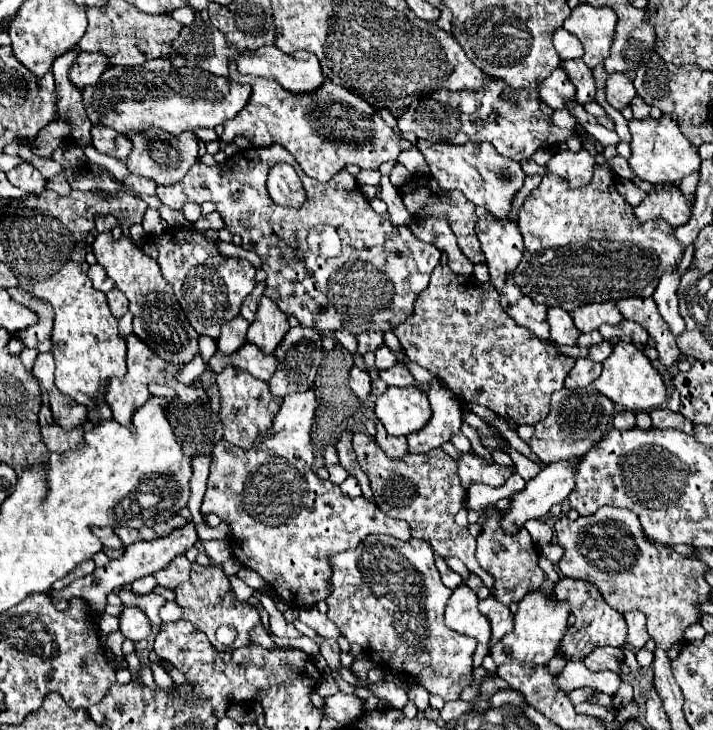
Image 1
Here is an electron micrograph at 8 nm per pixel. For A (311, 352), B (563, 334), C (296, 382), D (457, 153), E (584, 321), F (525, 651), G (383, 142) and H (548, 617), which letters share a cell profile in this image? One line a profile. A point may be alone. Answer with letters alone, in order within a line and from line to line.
A C
B
D
E
F H
G

